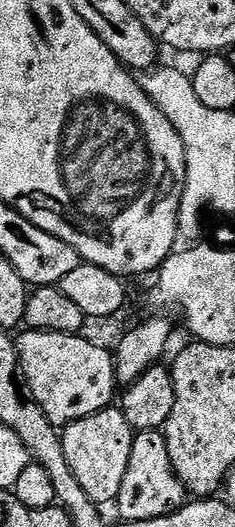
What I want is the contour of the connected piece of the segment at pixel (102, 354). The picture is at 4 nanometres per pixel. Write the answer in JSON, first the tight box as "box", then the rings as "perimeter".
{"box":[16,329,119,427],"perimeter":[[[26,329],[16,337],[18,346],[18,368],[30,390],[32,399],[40,403],[40,411],[48,415],[48,419],[59,427],[71,425],[76,419],[84,419],[88,415],[96,415],[96,411],[111,408],[114,389],[119,388],[114,371],[114,355],[109,348],[101,349],[94,341],[89,341],[86,335],[77,333],[53,333],[52,331],[36,331]]]}

